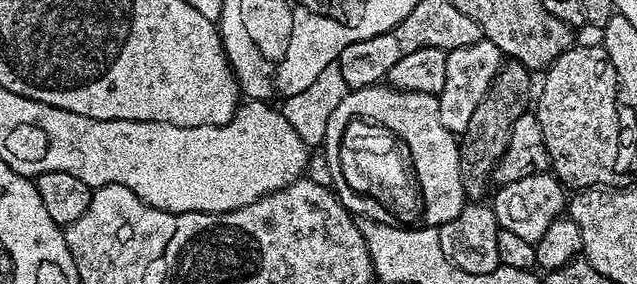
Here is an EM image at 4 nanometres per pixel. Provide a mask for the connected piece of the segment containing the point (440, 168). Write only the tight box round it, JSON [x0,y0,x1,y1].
[340,84,466,228]

